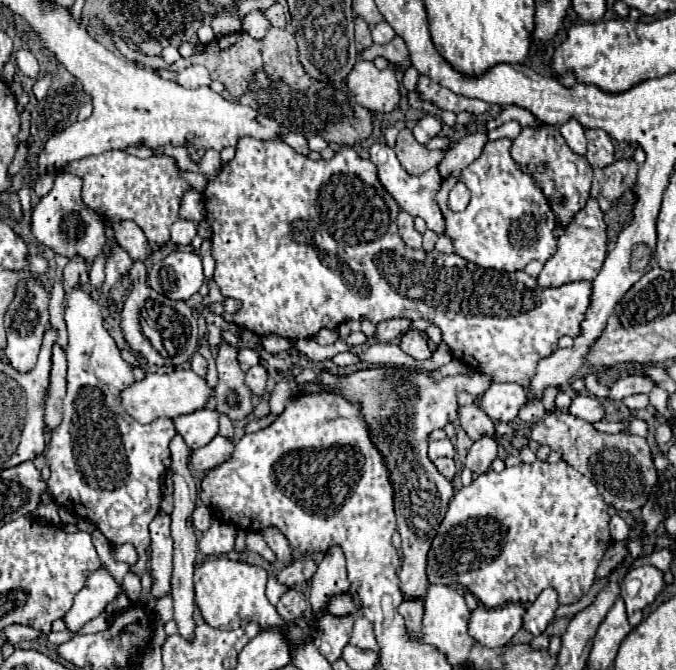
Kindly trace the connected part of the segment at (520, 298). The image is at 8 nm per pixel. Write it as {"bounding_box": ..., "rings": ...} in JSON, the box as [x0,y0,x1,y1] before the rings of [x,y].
{"bounding_box":[203,138,591,388],"rings":[[[241,138],[241,142],[237,144],[235,158],[231,162],[223,164],[217,178],[209,180],[203,194],[205,194],[207,222],[213,228],[213,238],[211,238],[211,254],[215,258],[213,280],[219,286],[223,296],[233,296],[243,302],[243,308],[237,314],[227,314],[223,310],[221,302],[213,304],[213,312],[221,314],[227,322],[233,322],[245,330],[251,330],[257,336],[277,334],[277,336],[283,336],[289,340],[301,340],[301,338],[313,338],[321,328],[337,328],[339,324],[343,324],[347,320],[361,320],[363,316],[373,324],[379,324],[379,322],[391,320],[391,318],[409,318],[409,320],[423,318],[423,320],[429,320],[431,324],[441,328],[443,342],[451,348],[451,352],[457,360],[469,364],[477,372],[489,374],[493,378],[493,382],[515,382],[515,384],[521,384],[523,388],[527,388],[535,374],[537,362],[557,350],[557,340],[565,334],[575,338],[581,332],[581,320],[583,320],[583,316],[589,308],[589,302],[591,302],[591,282],[571,282],[571,284],[565,284],[559,288],[543,288],[541,290],[541,286],[525,272],[513,272],[513,274],[499,272],[499,270],[481,268],[477,264],[471,264],[457,254],[441,254],[437,250],[425,252],[425,250],[413,250],[413,248],[405,246],[405,242],[401,240],[401,236],[397,232],[397,224],[395,224],[397,214],[399,214],[397,202],[381,186],[381,182],[377,178],[375,164],[371,160],[363,160],[349,146],[339,148],[331,160],[315,162],[315,160],[295,152],[289,144],[285,144],[281,140],[261,142],[255,138]]]}

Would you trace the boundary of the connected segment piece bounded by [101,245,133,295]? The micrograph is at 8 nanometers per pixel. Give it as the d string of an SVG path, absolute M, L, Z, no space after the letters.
M117 245L111 248L111 254L108 256L105 264L105 280L101 288L103 294L109 294L120 280L121 275L130 271L133 260L121 246Z

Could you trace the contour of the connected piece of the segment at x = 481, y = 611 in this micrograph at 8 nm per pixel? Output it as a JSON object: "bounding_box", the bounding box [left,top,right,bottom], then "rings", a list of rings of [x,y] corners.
{"bounding_box":[469,604,525,648],"rings":[[[505,604],[493,610],[477,606],[469,618],[469,636],[485,648],[505,646],[519,632],[523,614],[525,608],[521,604]]]}

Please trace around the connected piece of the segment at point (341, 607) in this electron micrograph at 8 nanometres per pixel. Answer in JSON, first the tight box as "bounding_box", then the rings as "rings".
{"bounding_box":[329,592,357,616],"rings":[[[351,592],[333,596],[329,602],[329,612],[335,616],[345,616],[345,614],[355,612],[355,610],[357,610],[357,602],[355,602],[355,596]]]}

